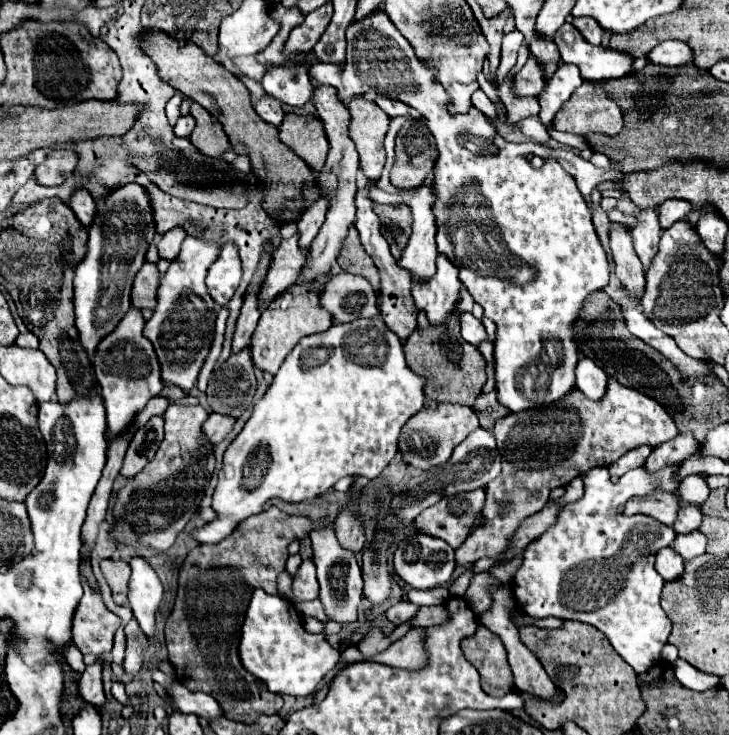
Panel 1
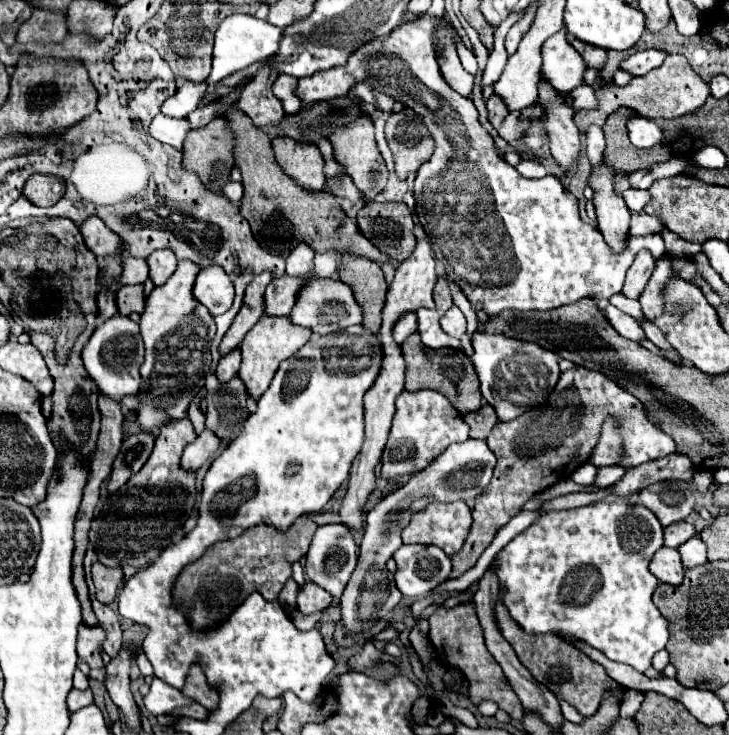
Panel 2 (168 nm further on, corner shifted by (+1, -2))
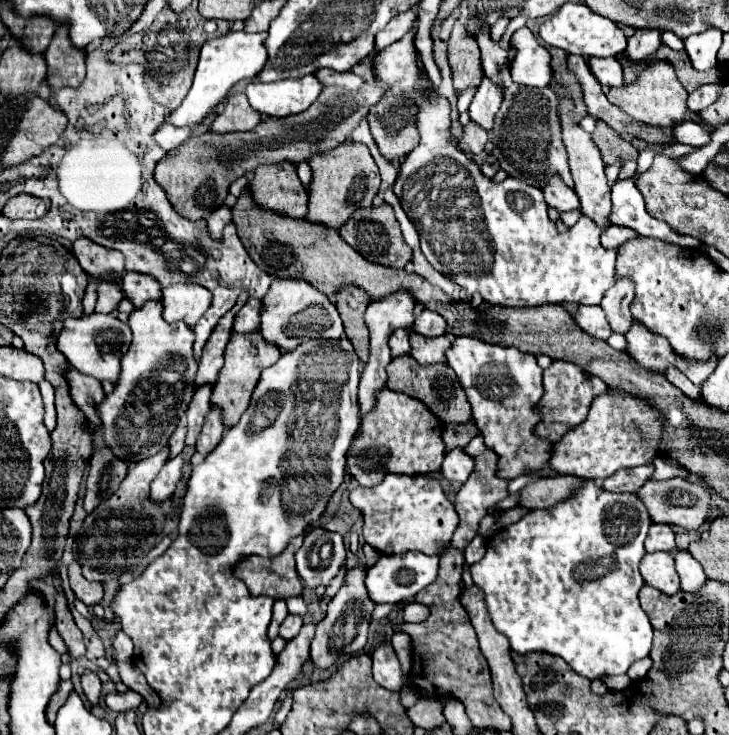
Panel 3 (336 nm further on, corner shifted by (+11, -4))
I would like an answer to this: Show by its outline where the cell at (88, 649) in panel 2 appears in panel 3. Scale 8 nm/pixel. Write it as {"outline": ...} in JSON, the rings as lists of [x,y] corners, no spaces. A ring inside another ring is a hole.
{"outline":[[[88,672],[84,674],[82,678],[82,690],[86,694],[86,698],[90,700],[92,706],[98,704],[98,698],[100,698],[100,688],[102,688],[102,682],[98,680],[98,676],[94,672]]]}

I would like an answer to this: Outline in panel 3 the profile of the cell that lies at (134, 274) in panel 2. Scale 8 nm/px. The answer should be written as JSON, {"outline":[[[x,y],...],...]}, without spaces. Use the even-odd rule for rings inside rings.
{"outline":[[[92,278],[90,284],[88,284],[88,290],[84,294],[84,314],[90,315],[95,310],[96,305],[96,284],[100,284],[104,280],[98,280],[98,278]]]}

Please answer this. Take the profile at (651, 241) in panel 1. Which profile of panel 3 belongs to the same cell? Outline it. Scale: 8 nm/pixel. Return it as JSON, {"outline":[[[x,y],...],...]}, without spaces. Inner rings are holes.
{"outline":[[[628,278],[618,280],[602,298],[602,310],[606,312],[608,324],[612,332],[626,334],[632,326],[632,314],[630,314],[630,302],[634,298],[634,284]]]}

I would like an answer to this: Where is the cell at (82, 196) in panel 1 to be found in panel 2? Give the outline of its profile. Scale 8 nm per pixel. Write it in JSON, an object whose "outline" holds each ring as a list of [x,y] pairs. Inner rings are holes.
{"outline":[[[88,216],[80,224],[80,232],[84,236],[86,246],[94,252],[96,258],[104,258],[104,256],[112,254],[122,242],[120,236],[116,232],[112,232],[98,216]]]}

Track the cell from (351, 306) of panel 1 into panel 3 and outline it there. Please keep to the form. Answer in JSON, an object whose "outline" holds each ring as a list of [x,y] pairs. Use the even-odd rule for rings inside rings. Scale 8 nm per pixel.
{"outline":[[[272,280],[270,290],[262,298],[262,312],[260,312],[260,326],[262,338],[272,342],[276,348],[284,352],[294,350],[300,342],[312,338],[344,338],[344,328],[336,306],[330,302],[328,296],[320,294],[304,280]]]}

